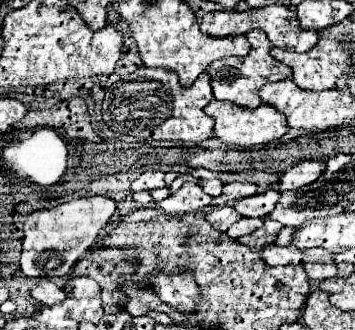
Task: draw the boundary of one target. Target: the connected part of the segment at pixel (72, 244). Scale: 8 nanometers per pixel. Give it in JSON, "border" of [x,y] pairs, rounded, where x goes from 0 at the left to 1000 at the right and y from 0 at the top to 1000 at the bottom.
{"border":[[[301,594],[217,600],[161,618],[132,636],[93,636],[65,679],[65,770],[59,818],[87,842],[172,842],[189,836],[206,800],[256,752],[279,697],[290,697],[324,642],[324,606]]]}

